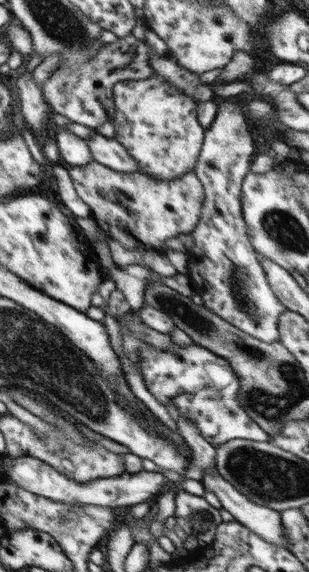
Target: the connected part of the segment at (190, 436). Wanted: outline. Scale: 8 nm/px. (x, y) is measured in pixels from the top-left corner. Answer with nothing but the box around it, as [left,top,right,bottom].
[176,416,216,484]

